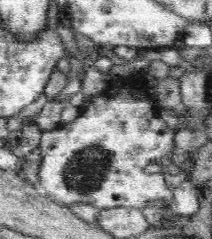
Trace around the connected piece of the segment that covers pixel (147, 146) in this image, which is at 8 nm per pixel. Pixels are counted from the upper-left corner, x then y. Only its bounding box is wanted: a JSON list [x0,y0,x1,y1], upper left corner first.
[38,71,176,211]

